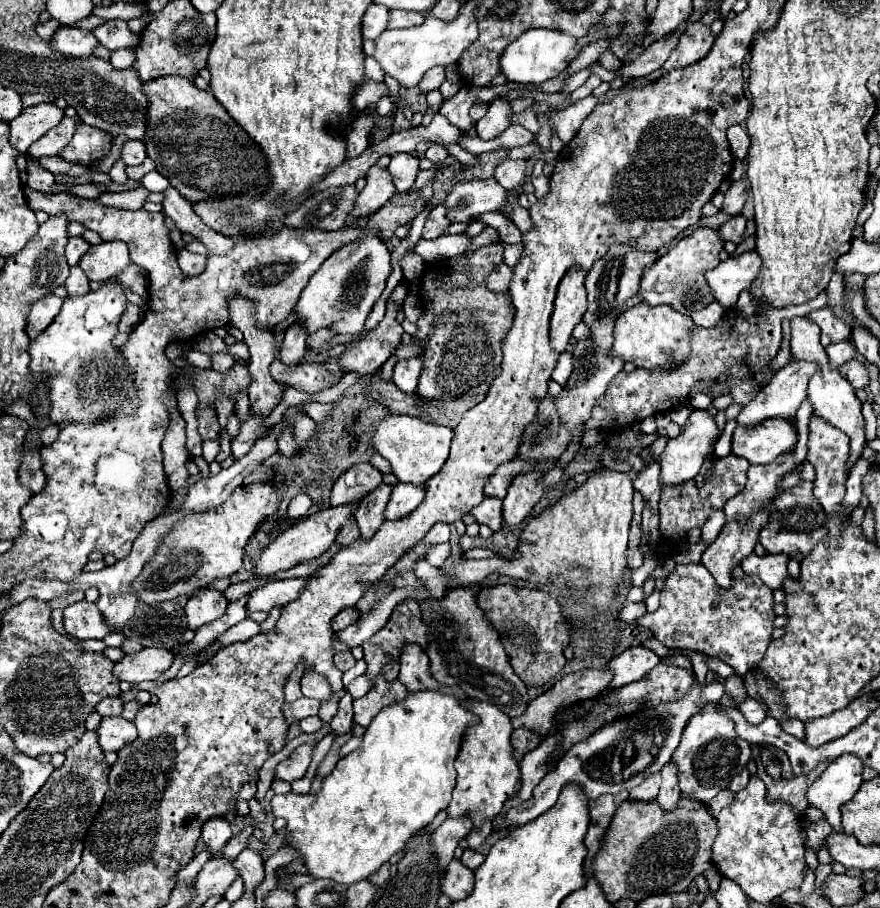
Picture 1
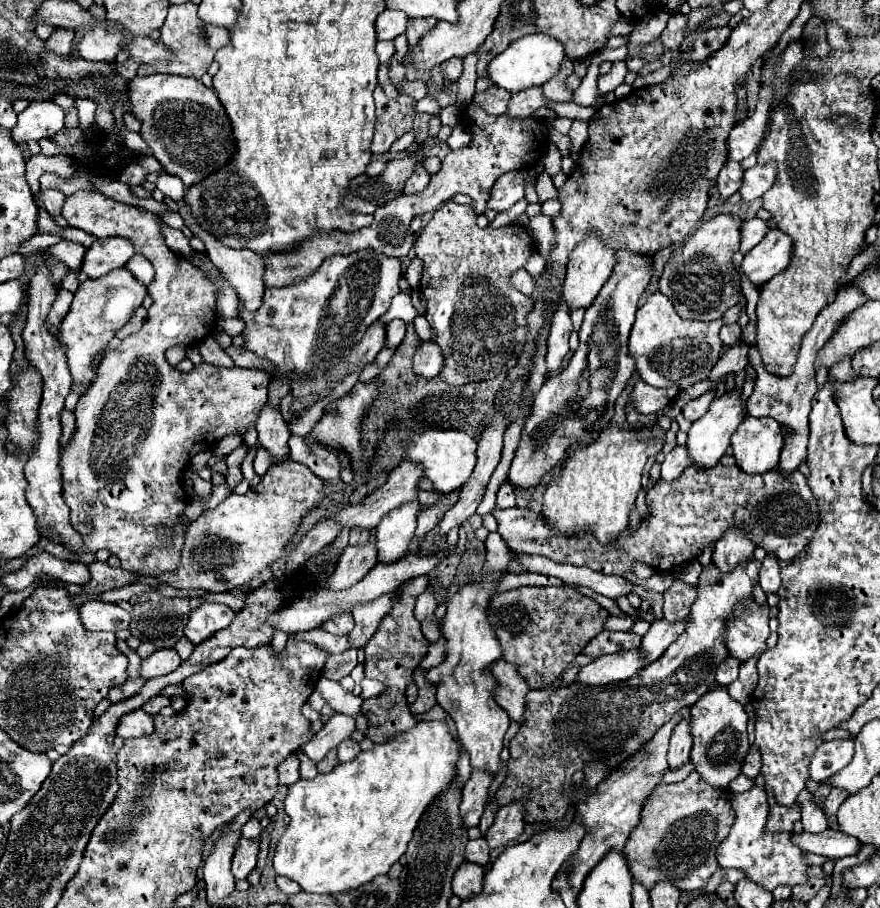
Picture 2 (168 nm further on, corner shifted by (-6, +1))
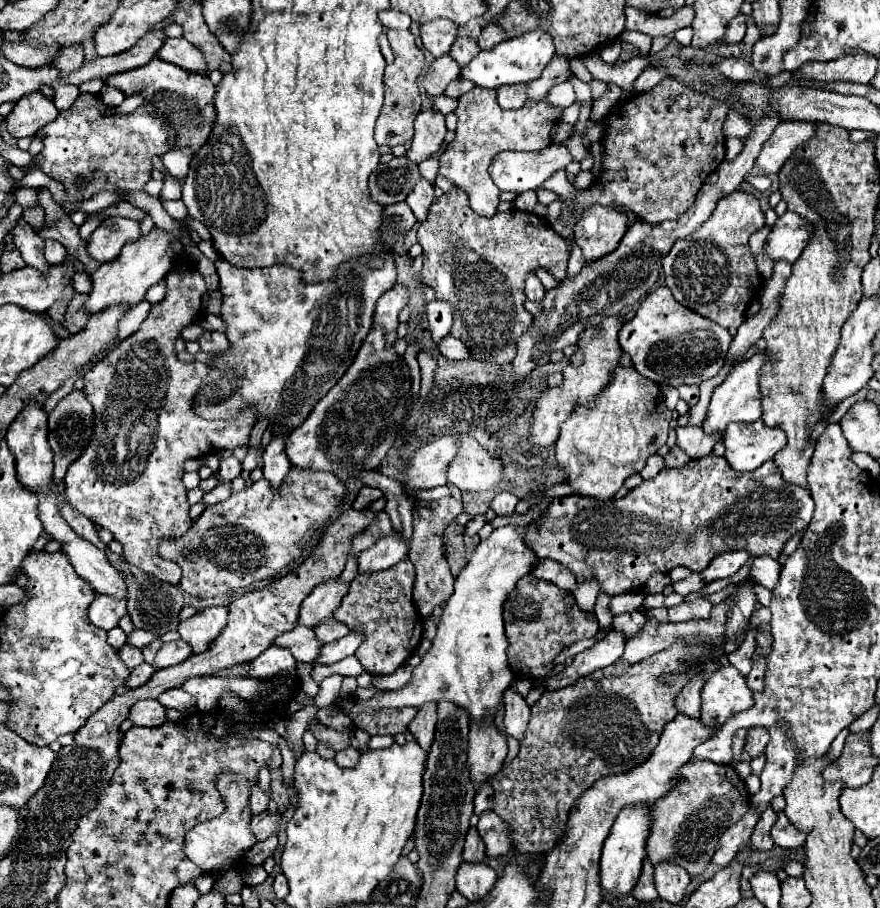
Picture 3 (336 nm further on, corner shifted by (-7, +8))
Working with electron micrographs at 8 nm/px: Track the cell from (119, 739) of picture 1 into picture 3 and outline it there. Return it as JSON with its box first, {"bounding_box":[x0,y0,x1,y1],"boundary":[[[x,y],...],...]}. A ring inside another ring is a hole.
{"bounding_box":[130,700,166,726],"boundary":[[[140,700],[130,710],[130,720],[136,726],[160,726],[166,718],[166,708],[158,700]]]}

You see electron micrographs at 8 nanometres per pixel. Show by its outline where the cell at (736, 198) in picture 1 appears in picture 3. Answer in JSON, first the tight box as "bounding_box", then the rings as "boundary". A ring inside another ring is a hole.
{"bounding_box":[756,120,816,176],"boundary":[[[782,120],[774,134],[764,142],[760,156],[756,158],[756,166],[762,174],[770,176],[778,172],[790,154],[804,142],[808,142],[816,134],[816,122],[790,122]]]}

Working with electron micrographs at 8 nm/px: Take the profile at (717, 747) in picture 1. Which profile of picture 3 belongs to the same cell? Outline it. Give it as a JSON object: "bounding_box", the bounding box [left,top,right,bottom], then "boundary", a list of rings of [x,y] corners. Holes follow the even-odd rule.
{"bounding_box":[702,666,754,728],"boundary":[[[722,666],[702,688],[702,722],[720,728],[730,716],[754,706],[754,692],[732,666]]]}

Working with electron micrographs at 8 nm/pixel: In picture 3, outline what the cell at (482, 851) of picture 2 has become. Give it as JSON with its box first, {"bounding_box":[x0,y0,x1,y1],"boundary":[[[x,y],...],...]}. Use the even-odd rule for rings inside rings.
{"bounding_box":[462,828,484,862],"boundary":[[[470,828],[466,834],[466,844],[464,844],[464,852],[462,852],[462,860],[464,862],[482,862],[484,860],[484,842],[478,834],[476,828]]]}

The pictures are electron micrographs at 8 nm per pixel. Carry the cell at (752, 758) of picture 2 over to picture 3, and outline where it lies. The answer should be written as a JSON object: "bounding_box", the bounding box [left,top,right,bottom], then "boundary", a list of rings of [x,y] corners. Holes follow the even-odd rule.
{"bounding_box":[744,726,770,758],"boundary":[[[756,726],[756,728],[750,728],[744,748],[750,752],[752,758],[756,758],[758,754],[762,754],[762,752],[766,750],[768,738],[770,738],[770,734],[766,734],[766,730],[762,730],[762,728],[758,728],[758,726]]]}

